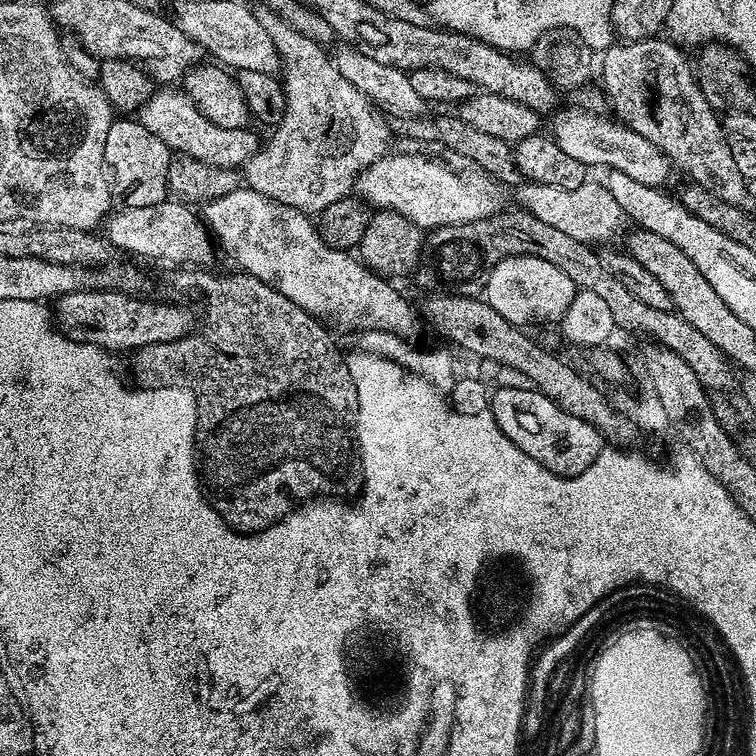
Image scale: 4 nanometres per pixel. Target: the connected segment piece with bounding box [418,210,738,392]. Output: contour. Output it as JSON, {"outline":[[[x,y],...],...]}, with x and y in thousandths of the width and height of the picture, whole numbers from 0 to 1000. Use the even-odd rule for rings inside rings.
{"outline":[[[663,278],[653,286],[644,286],[632,294],[615,296],[587,296],[582,302],[573,302],[565,308],[558,335],[558,353],[554,356],[556,376],[566,384],[581,382],[583,388],[595,392],[634,393],[642,385],[646,365],[665,343],[672,339],[710,339],[721,343],[738,357],[749,362],[770,386],[786,389],[798,394],[807,415],[812,415],[816,435],[827,434],[831,439],[848,439],[877,460],[892,463],[897,474],[907,474],[907,484],[923,495],[926,503],[937,503],[931,517],[947,513],[947,508],[958,508],[964,513],[976,507],[975,493],[939,447],[933,447],[913,426],[899,419],[899,414],[890,410],[860,410],[860,405],[849,405],[839,389],[832,389],[812,362],[802,357],[794,345],[794,333],[784,324],[771,323],[743,304],[733,304],[733,299],[722,299],[722,294],[712,294],[701,282],[692,278],[671,280]]]}

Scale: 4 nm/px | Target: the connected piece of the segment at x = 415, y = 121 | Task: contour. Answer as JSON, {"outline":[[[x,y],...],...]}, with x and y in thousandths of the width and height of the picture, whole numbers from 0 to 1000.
{"outline":[[[556,151],[549,156],[525,157],[529,160],[521,164],[522,173],[530,181],[542,185],[557,188],[573,185],[574,189],[583,190],[587,196],[599,196],[611,210],[620,212],[624,217],[631,217],[640,226],[636,229],[642,234],[649,235],[663,245],[673,243],[673,246],[681,246],[689,242],[690,234],[683,218],[683,202],[676,189],[665,187],[664,183],[643,177],[642,173],[632,172],[631,168],[618,165],[603,151],[597,151],[597,153],[566,152]]]}

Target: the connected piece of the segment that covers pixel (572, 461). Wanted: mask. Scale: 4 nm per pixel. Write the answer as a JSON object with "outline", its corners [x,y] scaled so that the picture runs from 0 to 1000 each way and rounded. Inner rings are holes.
{"outline":[[[702,511],[692,512],[661,513],[649,520],[648,544],[664,574],[669,574],[690,601],[701,601],[706,611],[722,616],[722,622],[739,630],[770,627],[794,599],[796,578],[791,567],[770,558],[770,553],[759,553],[759,548],[749,548],[749,542],[722,526],[722,521]]]}

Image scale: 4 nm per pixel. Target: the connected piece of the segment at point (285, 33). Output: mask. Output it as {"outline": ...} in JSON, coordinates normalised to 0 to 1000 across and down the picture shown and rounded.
{"outline":[[[358,8],[340,9],[337,19],[370,73],[378,146],[373,161],[364,165],[365,176],[320,220],[320,238],[327,247],[373,272],[421,283],[437,267],[462,258],[471,237],[495,214],[515,205],[513,189],[521,175],[487,127],[447,98],[435,70],[429,70],[430,60],[394,45],[392,33]]]}

